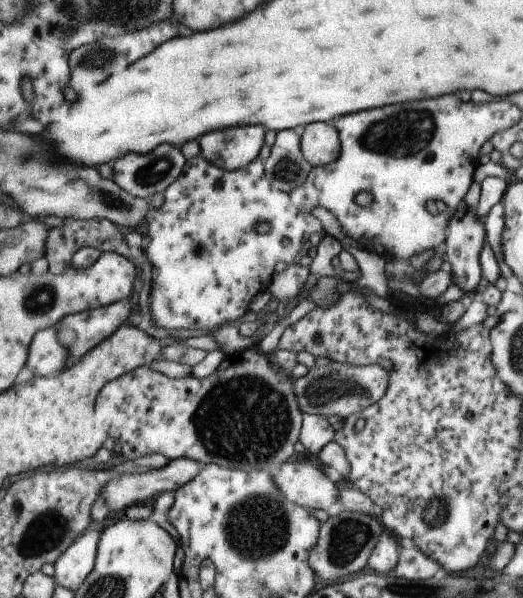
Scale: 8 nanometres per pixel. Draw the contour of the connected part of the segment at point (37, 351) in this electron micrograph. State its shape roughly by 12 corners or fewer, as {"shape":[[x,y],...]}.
{"shape":[[51,327],[39,331],[29,366],[39,376],[67,368],[72,354]]}

